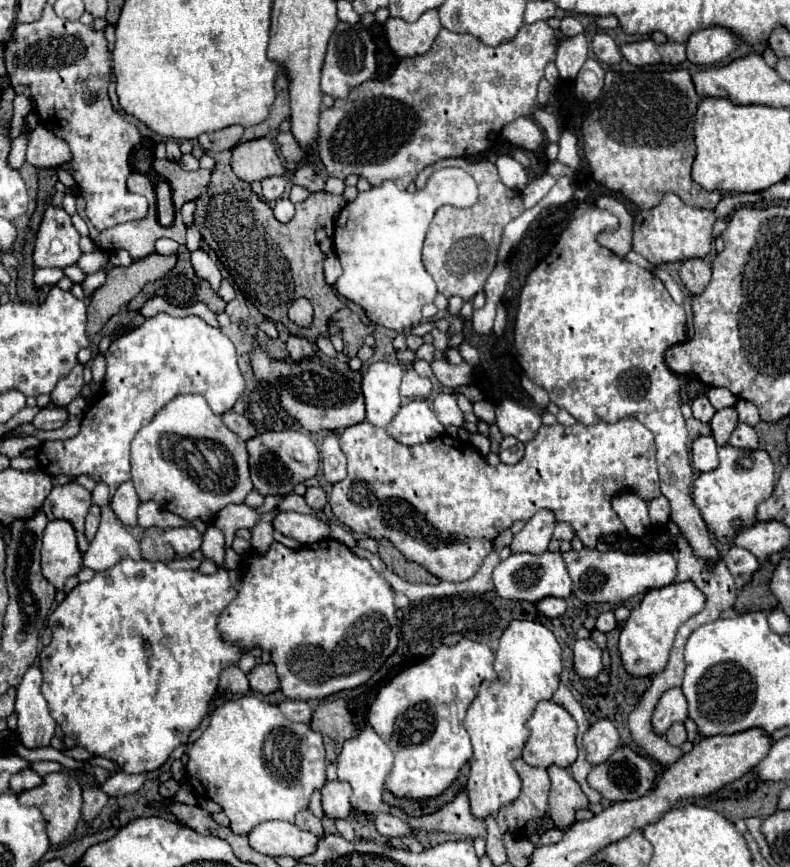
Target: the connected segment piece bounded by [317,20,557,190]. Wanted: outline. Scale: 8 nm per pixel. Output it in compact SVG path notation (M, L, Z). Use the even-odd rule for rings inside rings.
M547 22L523 24L517 36L499 46L485 46L469 34L441 30L431 50L423 56L403 58L387 80L369 80L361 88L353 88L347 100L335 100L331 108L321 112L317 154L329 176L345 180L349 174L363 176L371 186L385 180L405 190L417 174L437 160L449 156L479 156L501 132L501 128L517 118L535 118L537 84L543 78L545 64L555 60L557 38Z

